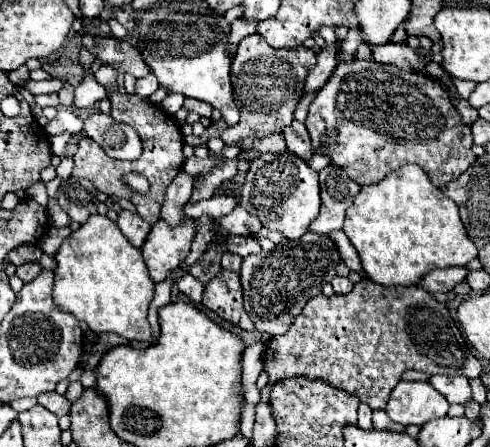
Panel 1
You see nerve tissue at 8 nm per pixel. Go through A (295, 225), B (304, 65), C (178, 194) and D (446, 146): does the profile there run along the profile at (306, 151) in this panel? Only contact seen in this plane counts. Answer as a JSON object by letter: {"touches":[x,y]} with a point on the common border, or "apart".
{"A":{"touches":[297,156]},"B":{"touches":[287,125]},"C":"apart","D":{"touches":[309,136]}}

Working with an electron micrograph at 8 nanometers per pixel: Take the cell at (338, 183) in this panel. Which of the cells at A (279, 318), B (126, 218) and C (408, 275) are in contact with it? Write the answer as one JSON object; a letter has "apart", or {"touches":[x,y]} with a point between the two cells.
{"A":{"touches":[317,233]},"B":"apart","C":{"touches":[350,205]}}

